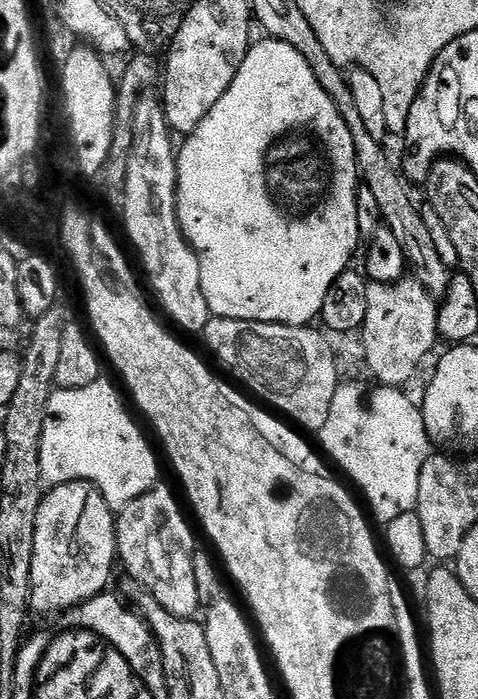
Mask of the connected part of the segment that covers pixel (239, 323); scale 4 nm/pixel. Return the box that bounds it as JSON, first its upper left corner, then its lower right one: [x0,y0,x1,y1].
[202,316,340,434]

